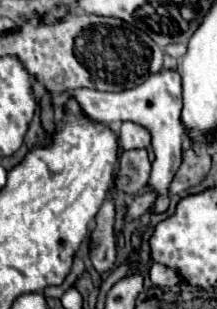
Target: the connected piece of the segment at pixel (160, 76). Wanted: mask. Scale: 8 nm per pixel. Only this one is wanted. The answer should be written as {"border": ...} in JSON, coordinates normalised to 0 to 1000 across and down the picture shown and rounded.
{"border":[[[797,223],[733,230],[687,243],[650,275],[576,294],[447,294],[447,288],[346,288],[346,294],[300,294],[263,314],[244,314],[244,340],[263,353],[290,353],[300,327],[318,314],[346,314],[373,340],[373,353],[438,392],[484,398],[484,405],[548,405],[567,392],[613,392],[659,405],[668,417],[696,424],[696,469],[714,495],[705,521],[705,553],[687,579],[687,612],[733,625],[733,644],[696,689],[751,689],[779,670],[779,631],[770,631],[770,599],[788,592],[788,573],[806,566],[806,547],[825,547],[834,521],[834,450],[853,437],[853,405],[834,392],[834,359],[843,359],[843,314],[834,314],[834,243]]]}

